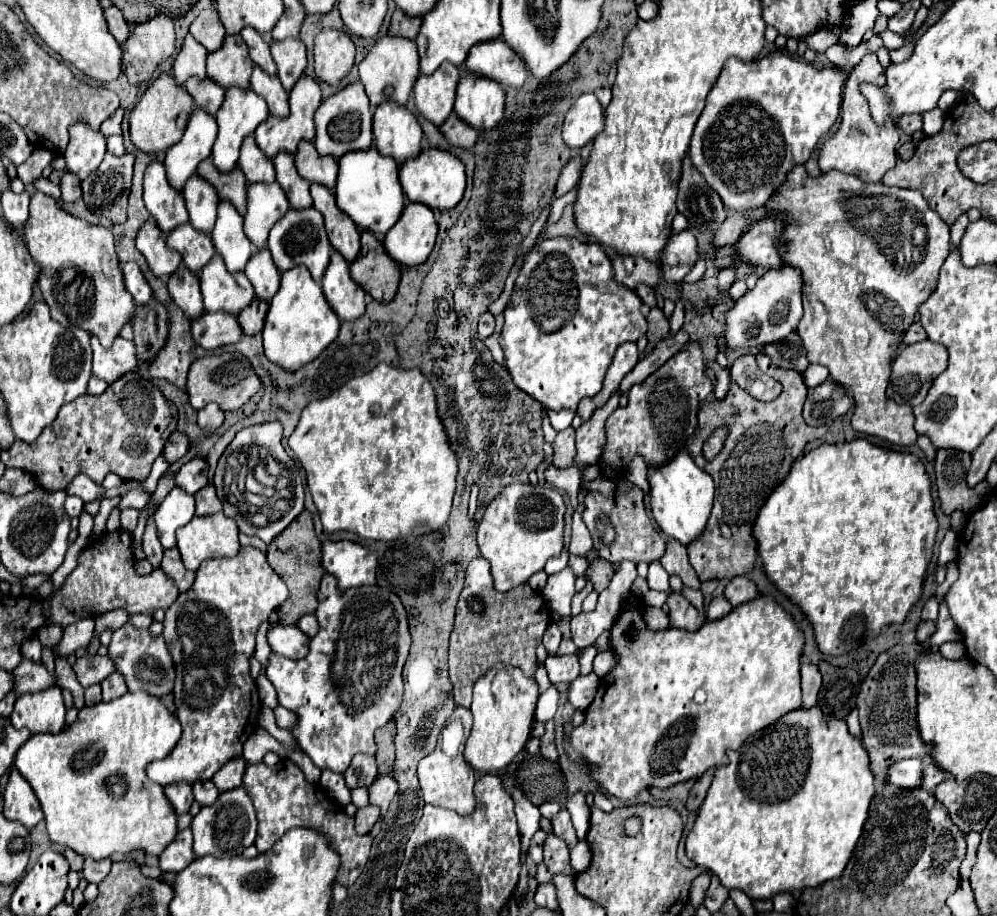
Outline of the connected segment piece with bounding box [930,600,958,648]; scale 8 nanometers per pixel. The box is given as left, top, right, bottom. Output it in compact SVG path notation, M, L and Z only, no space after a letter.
M946 600L940 602L940 616L936 620L936 632L930 638L930 646L938 648L944 642L952 642L958 638L958 626L954 624L954 620L950 618L950 612L946 608Z

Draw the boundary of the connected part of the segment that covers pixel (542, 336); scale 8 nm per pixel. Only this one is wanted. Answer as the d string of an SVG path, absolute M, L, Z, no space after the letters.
M574 236L546 238L544 248L534 248L524 256L514 294L510 296L510 306L504 312L506 322L500 332L500 344L514 384L534 396L546 410L576 412L582 398L592 398L602 390L616 348L646 334L648 324L640 314L640 304L642 300L634 290L614 280L612 262L598 242L584 242Z

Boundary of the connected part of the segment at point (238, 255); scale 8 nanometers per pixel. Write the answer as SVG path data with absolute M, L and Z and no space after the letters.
M226 200L218 202L218 216L212 230L212 240L216 252L224 258L230 272L244 270L246 260L250 260L250 254L254 252L254 246L242 230L240 212Z

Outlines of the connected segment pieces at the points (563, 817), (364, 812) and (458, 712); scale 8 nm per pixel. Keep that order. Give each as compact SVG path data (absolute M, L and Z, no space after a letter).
M564 808L564 810L560 810L560 812L550 820L550 824L552 824L554 834L562 836L562 838L568 842L568 846L570 846L570 848L578 842L576 832L574 832L574 826L572 826L572 820L570 820L570 812L568 812L566 808Z
M364 806L356 812L356 832L358 834L368 834L372 830L372 826L378 822L380 818L380 808L378 806Z
M456 708L454 710L454 714L452 714L452 718L450 720L460 720L464 726L466 726L466 736L468 736L468 732L470 732L470 726L472 726L472 712L468 710L468 708Z

